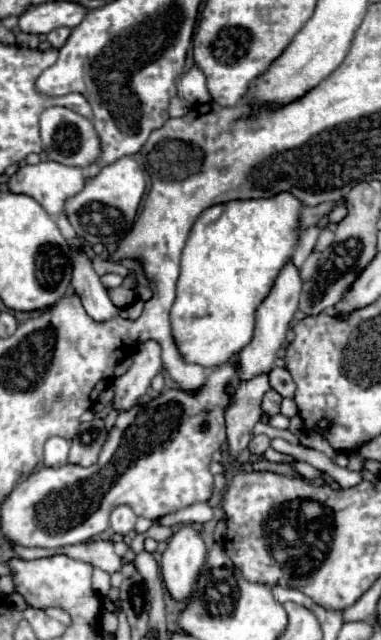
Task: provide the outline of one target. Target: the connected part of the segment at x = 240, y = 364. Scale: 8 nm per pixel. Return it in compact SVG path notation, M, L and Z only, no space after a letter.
M287 263L271 293L267 295L267 299L257 307L257 313L255 313L255 333L253 333L253 339L247 347L243 347L237 357L235 357L235 365L237 365L237 373L239 373L239 379L241 381L249 381L257 375L265 375L269 373L273 367L275 367L275 359L277 359L277 353L279 349L283 347L285 343L285 335L287 335L287 327L297 311L297 305L299 305L299 293L301 293L301 279L299 279L299 271L293 263Z

